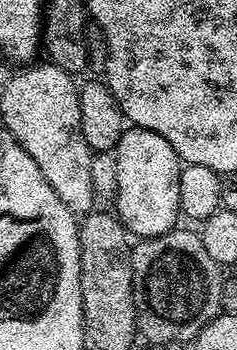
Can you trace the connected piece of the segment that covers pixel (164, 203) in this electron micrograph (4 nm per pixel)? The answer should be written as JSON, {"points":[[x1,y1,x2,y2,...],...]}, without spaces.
{"points":[[129,126,123,138,119,138,115,157,118,168,115,215,126,230,137,238,172,232,181,216,179,174,183,162,175,150,171,150,171,142,167,142,167,138,159,138,159,134,151,130]]}

